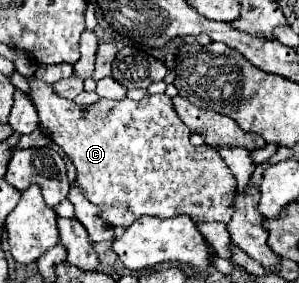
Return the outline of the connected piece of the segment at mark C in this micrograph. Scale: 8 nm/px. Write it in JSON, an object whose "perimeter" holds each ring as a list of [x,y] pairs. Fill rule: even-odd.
{"perimeter":[[[35,75],[29,77],[29,87],[29,97],[37,109],[41,125],[49,131],[51,139],[71,157],[77,169],[77,187],[81,187],[87,199],[101,209],[101,217],[109,225],[129,227],[143,215],[161,219],[189,215],[197,225],[207,221],[227,223],[227,219],[231,219],[231,191],[235,191],[237,185],[233,173],[213,147],[195,147],[189,143],[189,129],[175,115],[171,99],[165,93],[147,95],[141,101],[99,99],[95,105],[81,107],[75,101],[57,95],[51,83],[45,83]]]}

